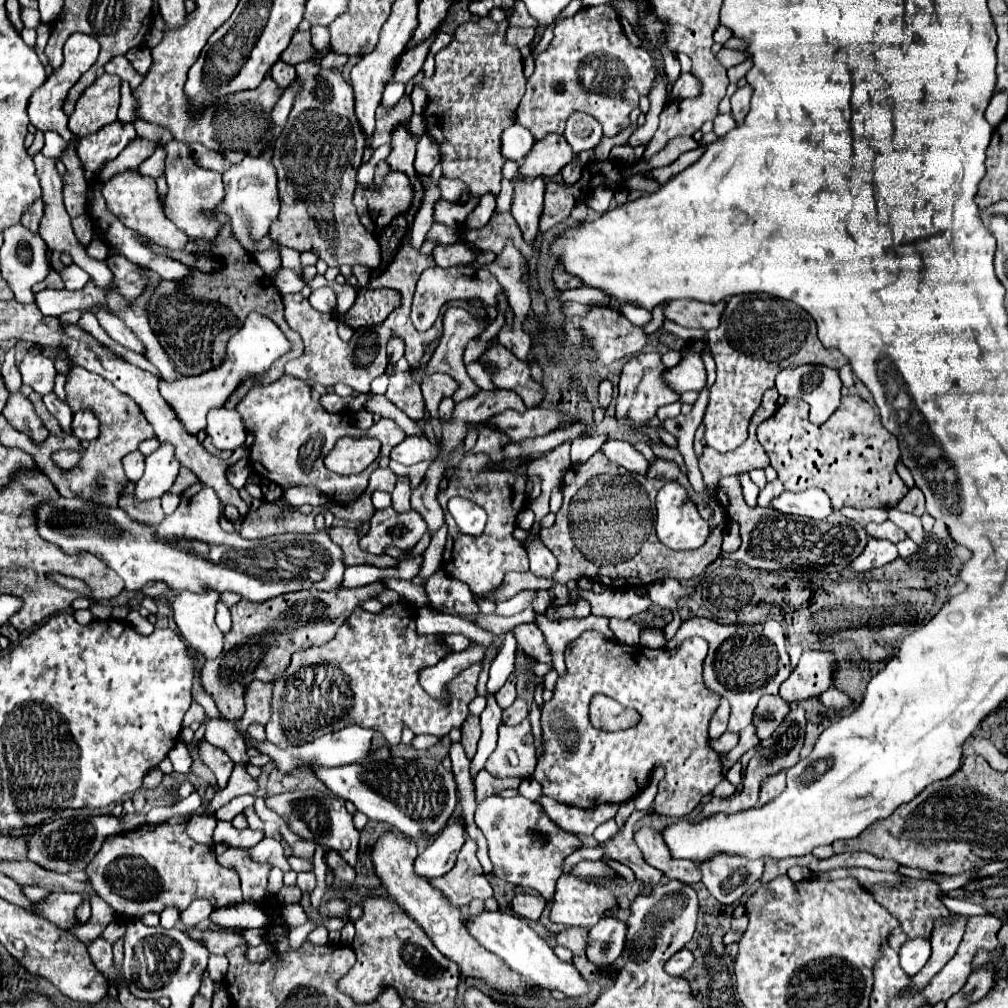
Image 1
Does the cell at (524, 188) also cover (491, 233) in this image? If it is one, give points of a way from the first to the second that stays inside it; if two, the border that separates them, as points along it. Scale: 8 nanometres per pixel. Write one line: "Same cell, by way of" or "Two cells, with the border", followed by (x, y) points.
Two cells, with the border (510, 212), (511, 215), (515, 218), (517, 225), (519, 225), (519, 229), (522, 231), (525, 241), (533, 243)

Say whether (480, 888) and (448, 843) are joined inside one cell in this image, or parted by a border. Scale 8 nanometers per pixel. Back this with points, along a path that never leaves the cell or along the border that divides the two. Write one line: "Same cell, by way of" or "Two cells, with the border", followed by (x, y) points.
Two cells, with the border (429, 880), (449, 873), (455, 866), (463, 845), (470, 839)

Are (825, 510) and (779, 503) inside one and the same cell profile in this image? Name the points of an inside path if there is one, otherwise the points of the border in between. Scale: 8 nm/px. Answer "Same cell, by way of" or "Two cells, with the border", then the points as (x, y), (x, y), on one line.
Same cell, by way of (784, 500)

